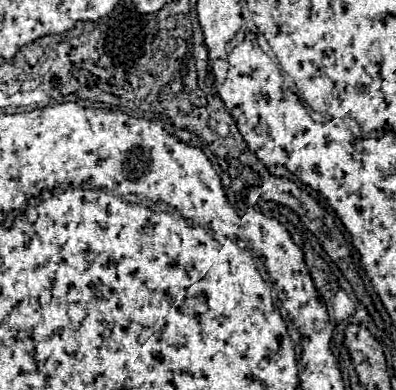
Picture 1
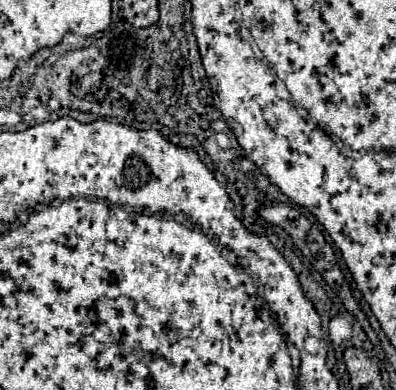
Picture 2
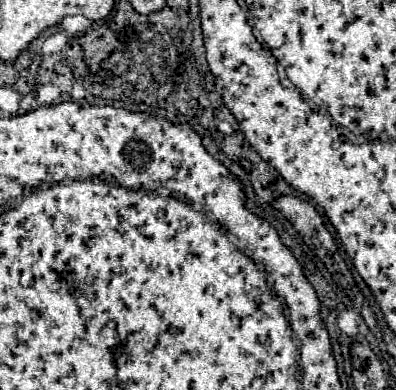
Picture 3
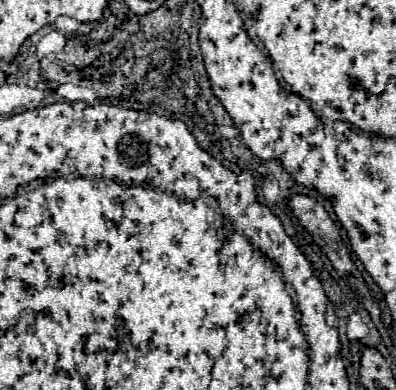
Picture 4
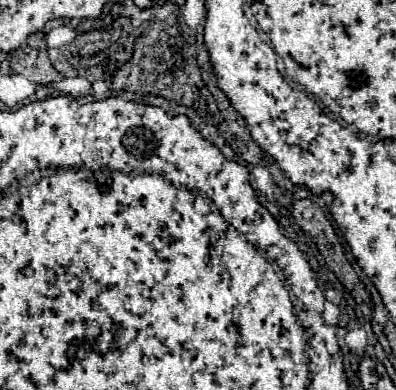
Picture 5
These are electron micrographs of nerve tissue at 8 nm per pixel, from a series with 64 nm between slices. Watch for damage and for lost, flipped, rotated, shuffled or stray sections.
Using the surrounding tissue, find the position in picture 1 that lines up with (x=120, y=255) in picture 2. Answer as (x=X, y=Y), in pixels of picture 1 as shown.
(x=119, y=239)

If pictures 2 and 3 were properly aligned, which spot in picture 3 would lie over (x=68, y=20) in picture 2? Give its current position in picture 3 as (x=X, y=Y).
(x=71, y=7)

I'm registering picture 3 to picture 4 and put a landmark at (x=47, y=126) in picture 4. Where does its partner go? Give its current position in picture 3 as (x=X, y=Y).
(x=52, y=123)

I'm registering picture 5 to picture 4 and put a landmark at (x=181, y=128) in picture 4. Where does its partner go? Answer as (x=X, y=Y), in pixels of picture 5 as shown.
(x=186, y=125)

